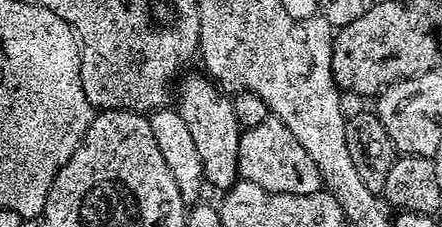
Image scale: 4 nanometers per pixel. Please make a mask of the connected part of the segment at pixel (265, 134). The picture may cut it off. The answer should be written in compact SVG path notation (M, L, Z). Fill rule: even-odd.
M275 118L259 122L259 126L244 129L239 142L239 166L237 174L240 179L255 182L255 186L263 186L268 192L279 194L311 194L322 191L321 175L311 162L311 154L299 146L299 138L283 126L277 119L277 132L271 128L275 126Z

